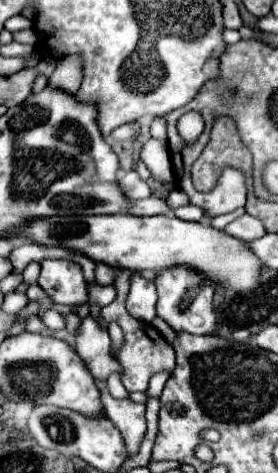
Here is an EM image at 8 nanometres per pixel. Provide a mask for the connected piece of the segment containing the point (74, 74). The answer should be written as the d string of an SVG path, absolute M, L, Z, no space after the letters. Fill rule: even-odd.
M70 56L70 58L62 58L60 62L62 66L56 66L48 86L56 88L56 90L64 90L68 94L76 94L82 82L82 64L78 56Z

